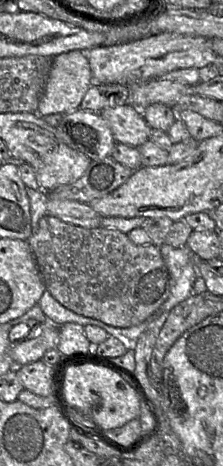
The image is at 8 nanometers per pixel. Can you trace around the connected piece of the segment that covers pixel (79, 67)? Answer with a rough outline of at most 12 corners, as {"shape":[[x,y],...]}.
{"shape":[[86,52],[55,56],[37,113],[76,111],[92,84]]}

